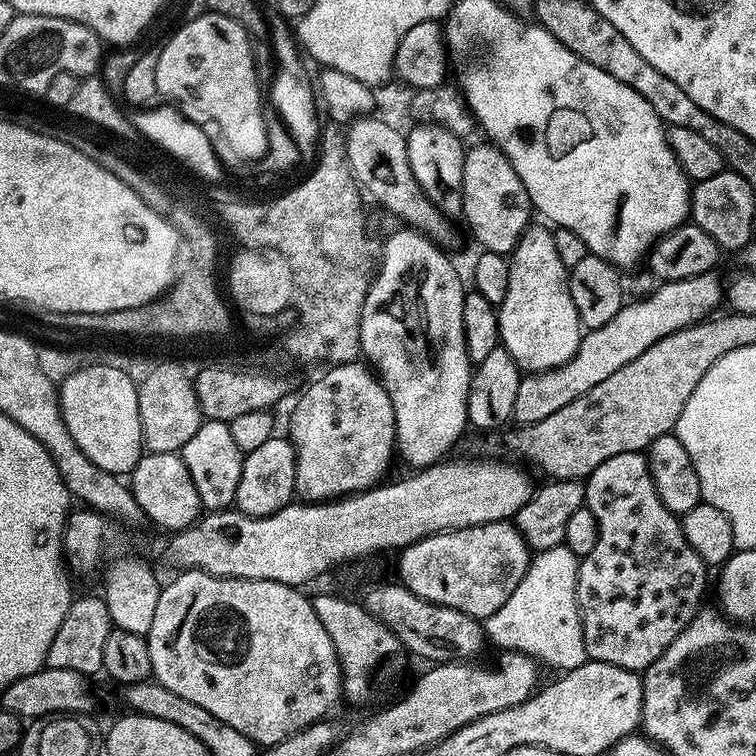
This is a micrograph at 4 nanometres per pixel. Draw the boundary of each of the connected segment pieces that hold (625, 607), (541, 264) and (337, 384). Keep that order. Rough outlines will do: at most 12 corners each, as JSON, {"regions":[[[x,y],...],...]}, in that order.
{"regions":[[[639,452],[583,481],[590,660],[643,673],[706,565]],[[552,232],[512,249],[499,343],[525,373],[582,337]],[[363,363],[300,396],[286,439],[304,502],[363,493],[394,458],[394,406]]]}

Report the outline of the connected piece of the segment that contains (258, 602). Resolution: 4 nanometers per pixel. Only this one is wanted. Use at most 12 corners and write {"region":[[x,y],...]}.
{"region":[[184,570],[155,683],[257,746],[329,715],[340,663],[290,584]]}

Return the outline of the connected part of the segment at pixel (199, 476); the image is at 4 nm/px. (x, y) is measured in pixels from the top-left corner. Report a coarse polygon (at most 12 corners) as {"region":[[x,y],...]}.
{"region":[[204,420],[178,451],[208,510],[233,507],[244,456]]}

